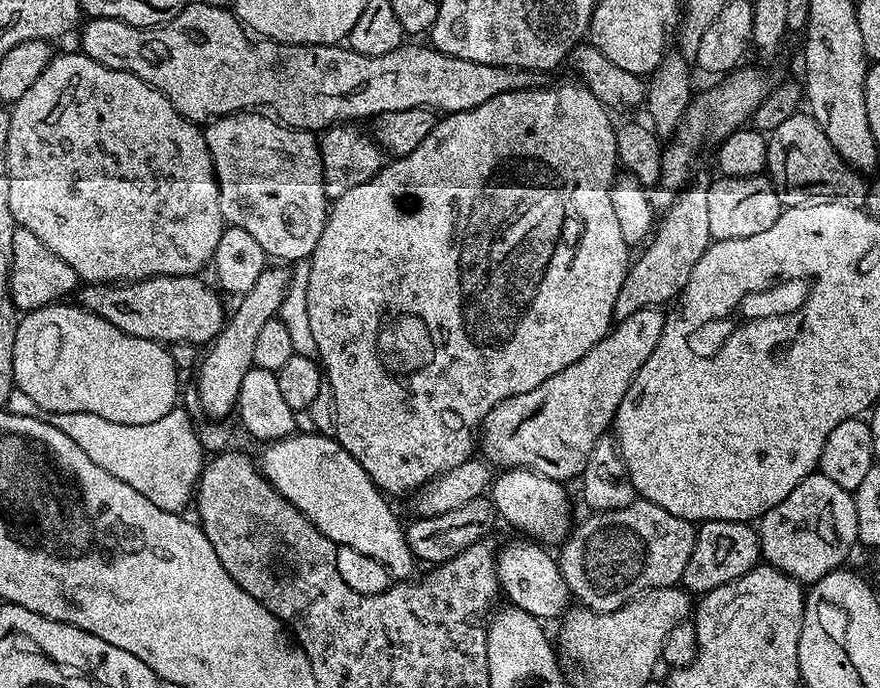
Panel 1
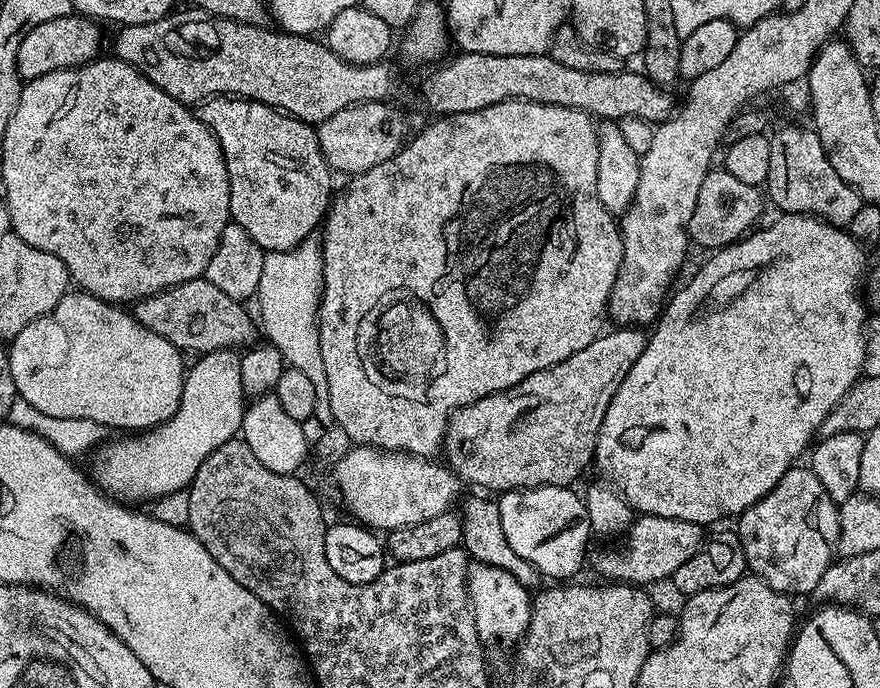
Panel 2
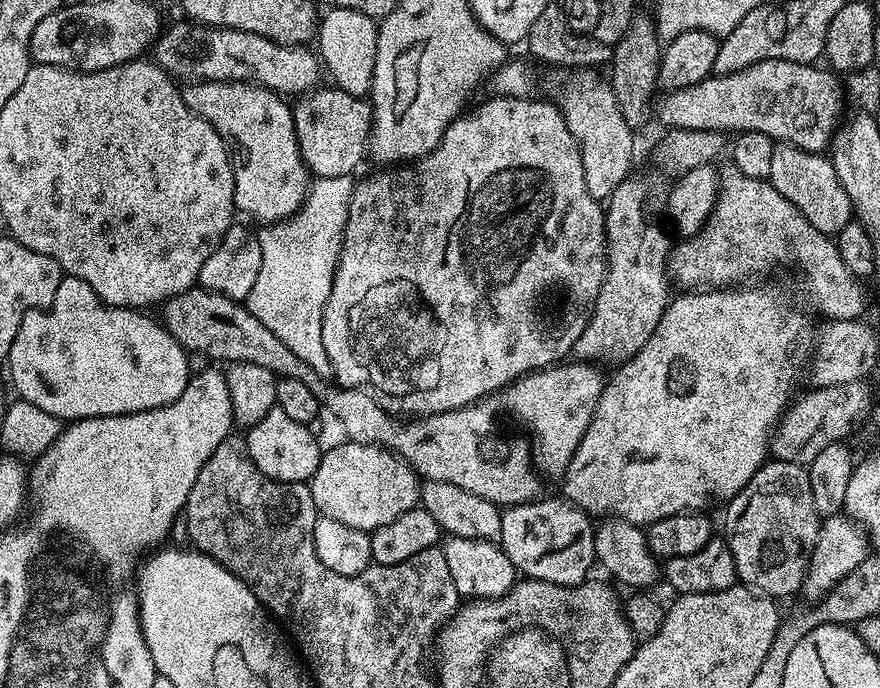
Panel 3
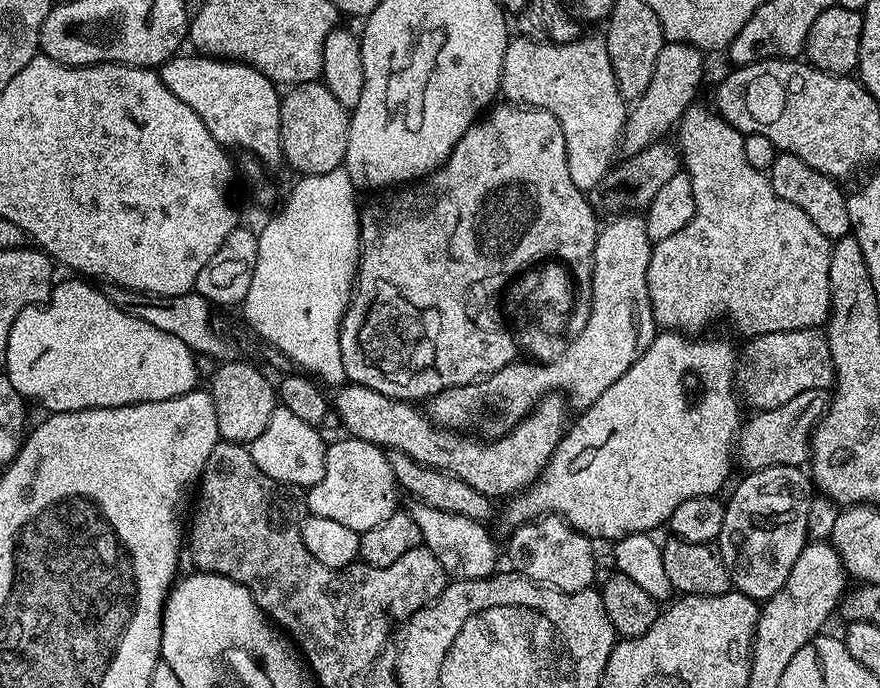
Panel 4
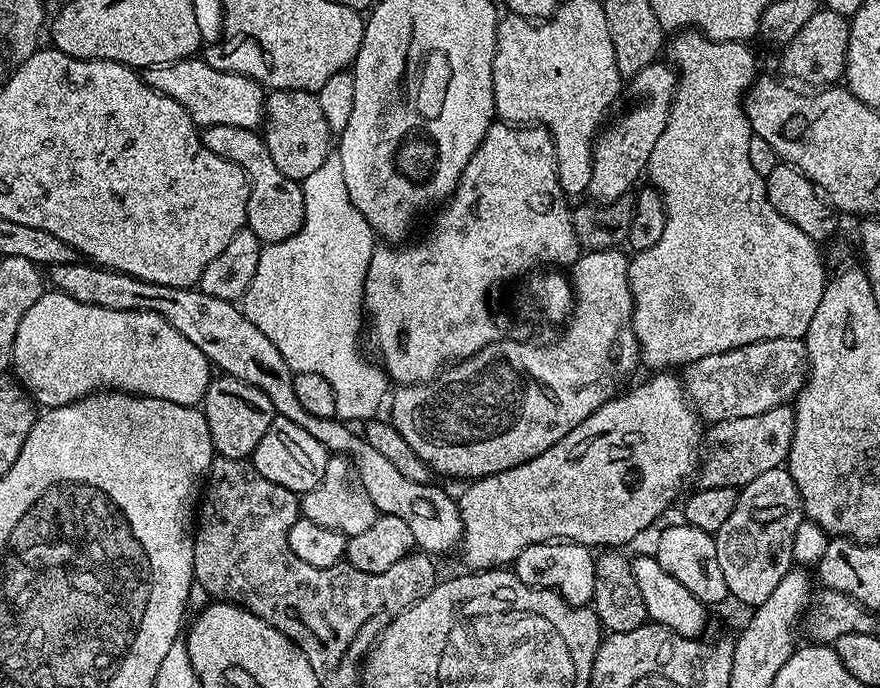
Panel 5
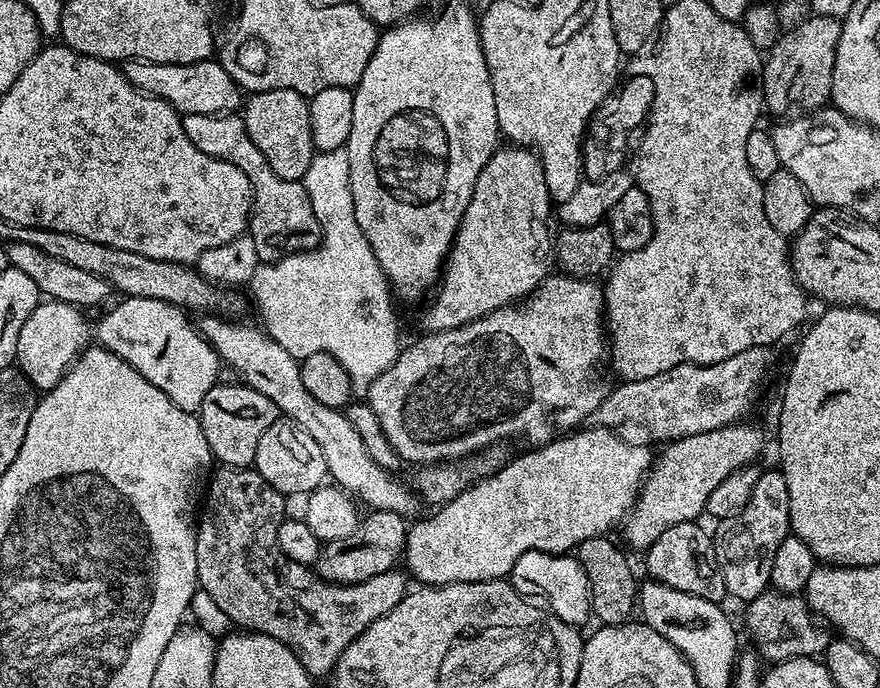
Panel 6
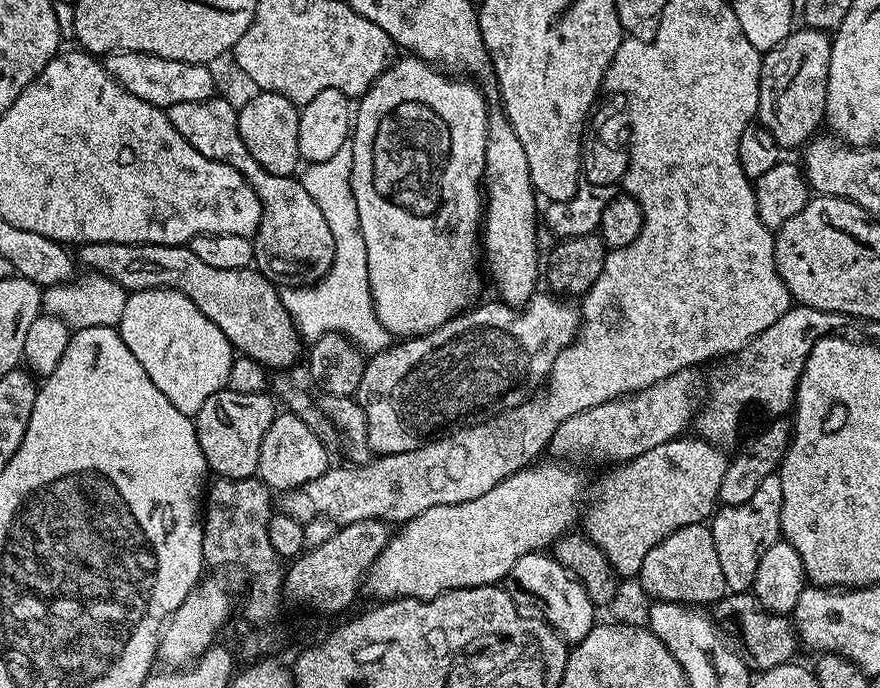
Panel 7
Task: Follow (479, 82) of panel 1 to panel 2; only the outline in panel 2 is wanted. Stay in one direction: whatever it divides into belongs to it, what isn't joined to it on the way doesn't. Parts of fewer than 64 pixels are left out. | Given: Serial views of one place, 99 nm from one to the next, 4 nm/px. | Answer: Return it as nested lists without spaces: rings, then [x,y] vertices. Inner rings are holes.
[[[195,6],[189,8],[189,12],[176,10],[149,24],[121,27],[114,52],[115,59],[137,68],[178,102],[196,106],[213,96],[234,96],[257,100],[319,126],[338,110],[367,100],[388,102],[396,92],[396,72],[388,62],[346,64],[319,39],[289,36],[271,27],[224,20]],[[460,52],[453,60],[445,59],[427,69],[428,77],[420,84],[424,100],[436,114],[449,116],[482,110],[507,100],[529,100],[550,106],[566,106],[587,112],[604,122],[642,118],[653,126],[674,114],[672,92],[649,80],[643,71],[586,72],[562,66],[551,54],[482,54]]]

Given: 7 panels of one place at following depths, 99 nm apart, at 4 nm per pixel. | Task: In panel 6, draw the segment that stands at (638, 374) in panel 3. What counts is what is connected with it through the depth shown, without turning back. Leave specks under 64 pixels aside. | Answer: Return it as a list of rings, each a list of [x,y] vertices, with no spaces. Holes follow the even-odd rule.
[[[591,426],[592,428],[581,427],[579,430],[573,431],[571,434],[561,435],[559,438],[553,439],[551,442],[533,447],[532,452],[528,452],[525,456],[520,456],[517,460],[509,462],[505,468],[497,470],[493,476],[488,476],[485,480],[480,480],[476,485],[465,487],[464,491],[459,492],[457,496],[449,500],[447,504],[439,505],[435,509],[433,516],[428,516],[425,520],[420,520],[415,525],[409,527],[408,536],[404,540],[404,555],[402,557],[403,567],[406,569],[407,575],[413,581],[419,582],[424,586],[435,586],[438,584],[461,584],[462,582],[482,582],[483,580],[503,580],[511,573],[514,562],[518,562],[518,558],[522,558],[522,554],[527,552],[555,552],[557,554],[568,554],[575,550],[586,538],[594,538],[595,536],[603,536],[611,533],[611,528],[621,523],[624,517],[632,510],[633,504],[640,492],[640,485],[644,483],[650,469],[654,464],[654,456],[645,445],[631,444],[624,440],[623,435],[617,434],[611,429],[599,426]]]

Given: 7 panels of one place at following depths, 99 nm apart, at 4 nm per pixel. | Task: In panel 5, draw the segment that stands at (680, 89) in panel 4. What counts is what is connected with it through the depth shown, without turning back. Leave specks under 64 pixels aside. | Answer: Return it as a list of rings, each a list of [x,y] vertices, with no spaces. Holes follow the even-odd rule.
[[[668,62],[646,66],[639,74],[631,77],[630,84],[640,101],[613,128],[605,127],[592,149],[592,173],[587,195],[595,203],[609,204],[620,196],[629,195],[630,190],[637,187],[636,179],[645,175],[650,153],[658,142],[658,134],[662,134],[665,129],[668,111],[672,108],[676,77],[675,67]]]

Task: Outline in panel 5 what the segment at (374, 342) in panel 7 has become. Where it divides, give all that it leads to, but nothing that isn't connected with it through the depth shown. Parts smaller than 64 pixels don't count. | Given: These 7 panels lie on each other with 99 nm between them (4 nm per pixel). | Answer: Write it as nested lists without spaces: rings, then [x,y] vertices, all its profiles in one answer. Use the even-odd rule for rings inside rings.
[[[329,154],[326,162],[302,181],[302,187],[304,224],[296,236],[261,247],[258,270],[242,297],[242,311],[246,319],[254,322],[254,326],[258,326],[258,330],[278,347],[293,373],[319,374],[330,383],[338,420],[367,422],[379,413],[376,411],[383,404],[385,407],[390,396],[387,372],[379,363],[367,364],[359,348],[360,334],[366,328],[364,283],[372,257],[374,233],[366,218],[358,214],[354,202],[350,202],[350,190],[346,190],[346,178],[342,178],[339,155]]]

